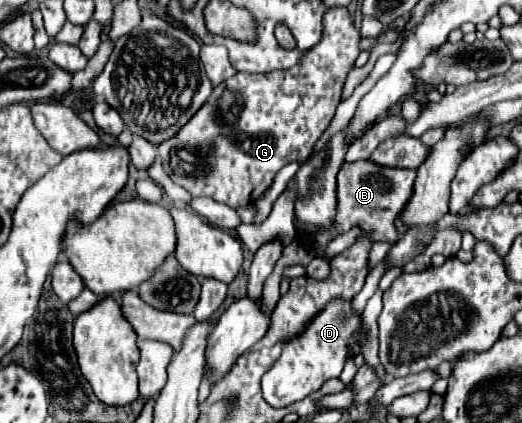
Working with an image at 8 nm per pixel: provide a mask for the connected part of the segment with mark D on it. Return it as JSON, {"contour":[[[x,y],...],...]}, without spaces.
{"contour":[[[333,297],[315,317],[311,317],[311,321],[299,335],[283,345],[281,357],[265,373],[265,401],[273,407],[287,407],[317,391],[327,379],[339,377],[347,357],[357,357],[359,353],[363,353],[365,335],[367,329],[363,327],[363,317],[353,309],[353,303],[349,299]]]}

